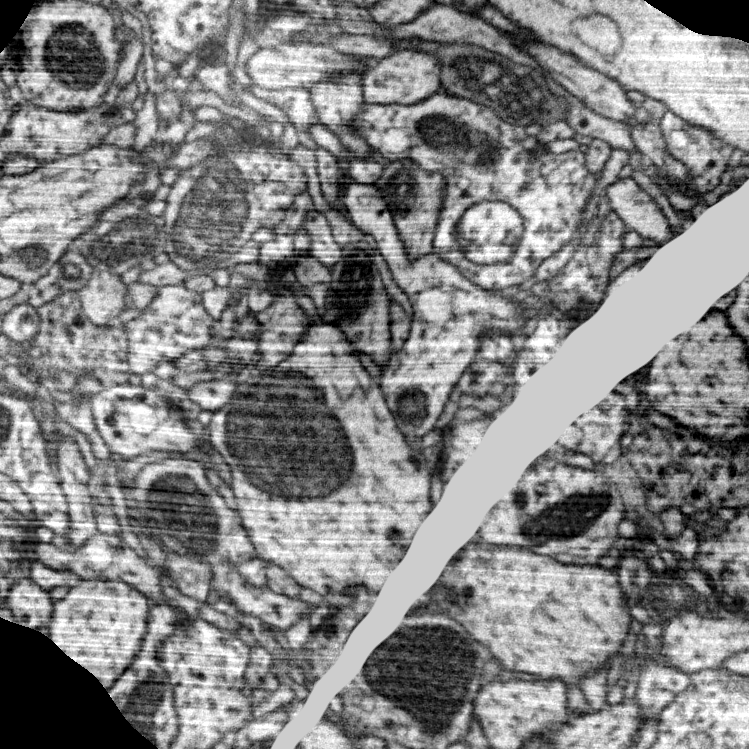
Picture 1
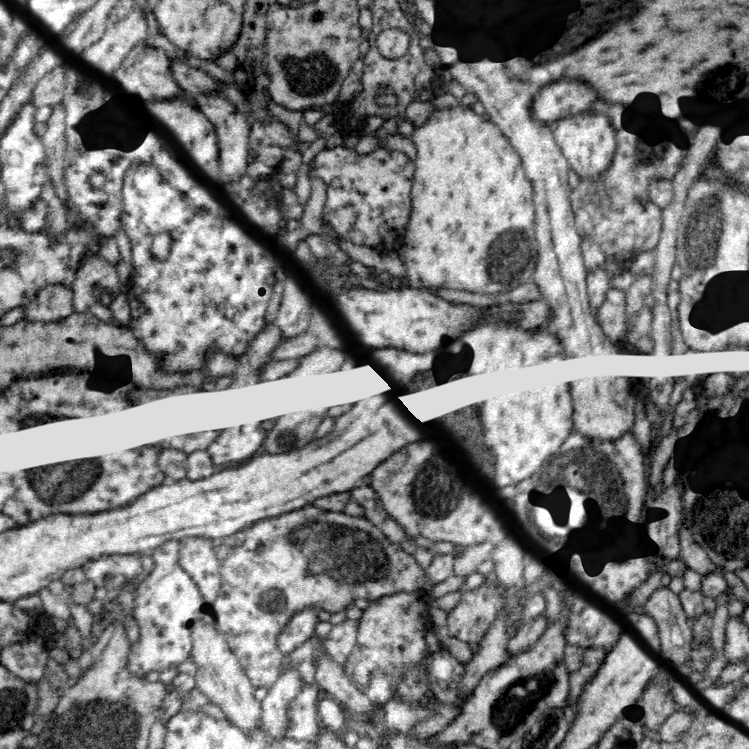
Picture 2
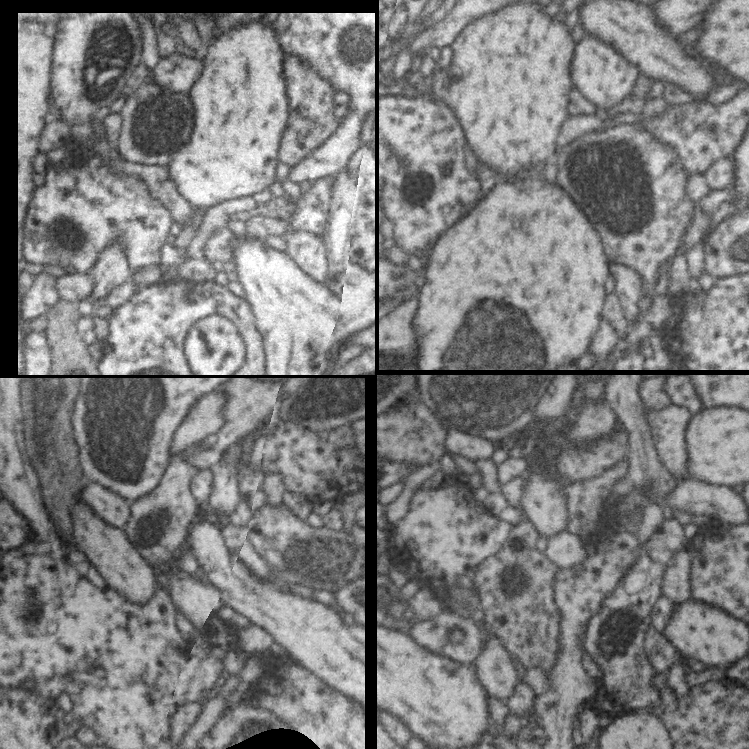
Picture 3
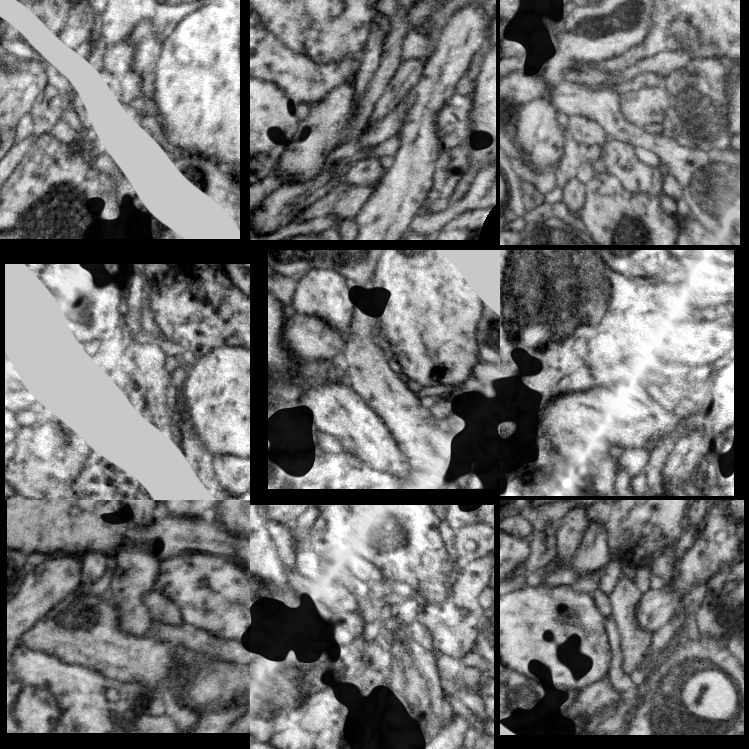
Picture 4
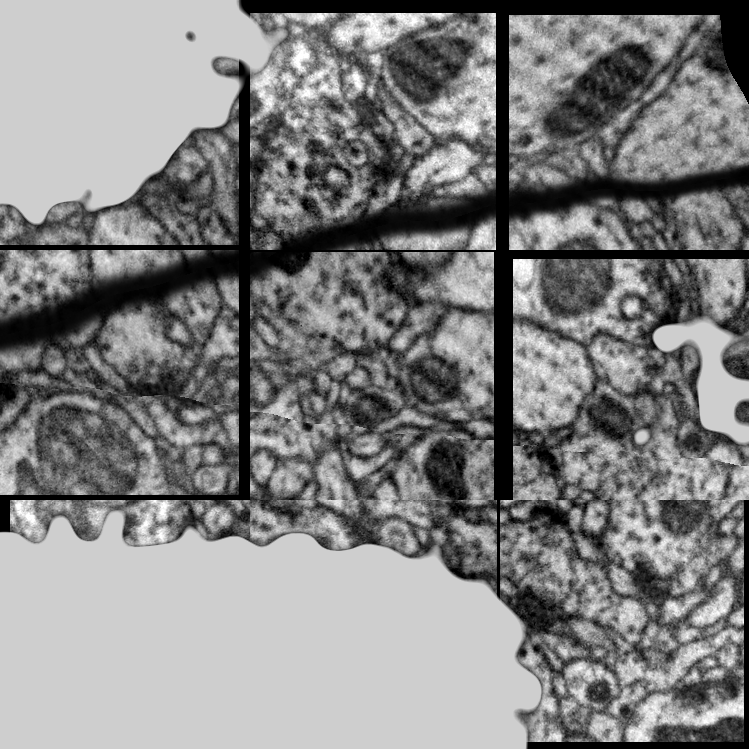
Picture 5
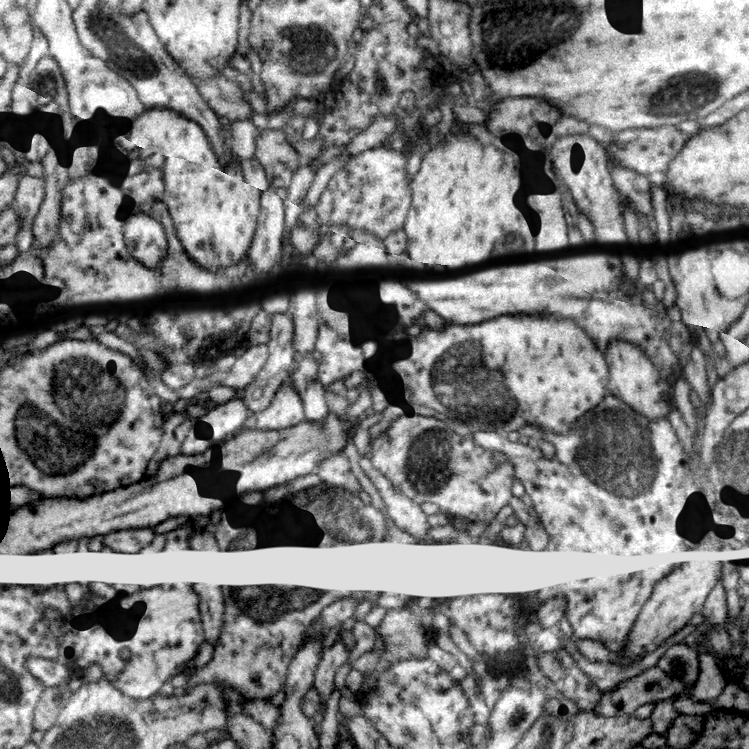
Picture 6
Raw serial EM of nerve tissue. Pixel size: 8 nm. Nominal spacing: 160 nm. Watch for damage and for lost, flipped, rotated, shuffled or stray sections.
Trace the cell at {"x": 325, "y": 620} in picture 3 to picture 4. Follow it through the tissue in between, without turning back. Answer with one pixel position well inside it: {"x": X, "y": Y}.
{"x": 704, "y": 0}

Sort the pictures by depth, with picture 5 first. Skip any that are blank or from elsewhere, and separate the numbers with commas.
5, 6, 2, 4, 1, 3

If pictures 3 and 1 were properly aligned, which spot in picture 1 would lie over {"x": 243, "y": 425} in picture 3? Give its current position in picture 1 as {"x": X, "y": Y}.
{"x": 389, "y": 244}

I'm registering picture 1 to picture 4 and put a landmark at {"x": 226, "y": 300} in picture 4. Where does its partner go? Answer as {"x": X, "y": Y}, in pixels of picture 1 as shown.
{"x": 544, "y": 307}

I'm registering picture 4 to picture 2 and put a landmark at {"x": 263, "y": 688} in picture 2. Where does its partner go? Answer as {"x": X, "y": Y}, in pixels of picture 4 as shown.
{"x": 366, "y": 596}

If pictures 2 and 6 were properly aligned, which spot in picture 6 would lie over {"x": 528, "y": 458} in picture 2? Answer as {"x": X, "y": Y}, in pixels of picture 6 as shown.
{"x": 565, "y": 396}

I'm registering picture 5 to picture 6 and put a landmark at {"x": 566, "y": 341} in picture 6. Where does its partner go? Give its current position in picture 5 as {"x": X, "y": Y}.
{"x": 536, "y": 323}

